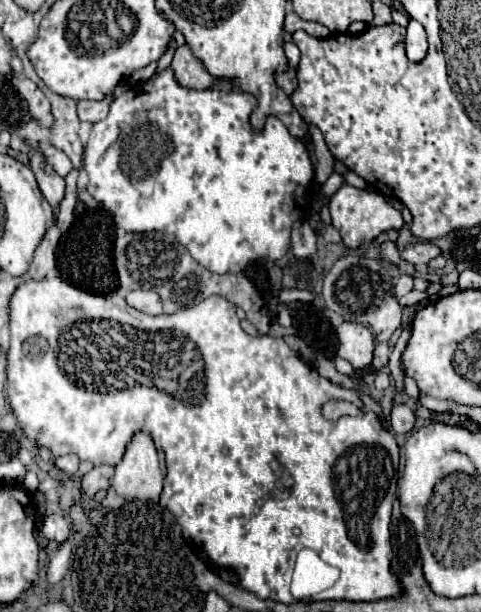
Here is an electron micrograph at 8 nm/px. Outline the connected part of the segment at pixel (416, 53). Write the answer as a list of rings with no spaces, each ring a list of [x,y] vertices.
[[[409,20],[407,26],[407,58],[411,62],[421,62],[427,56],[427,36],[425,28],[417,20]]]

